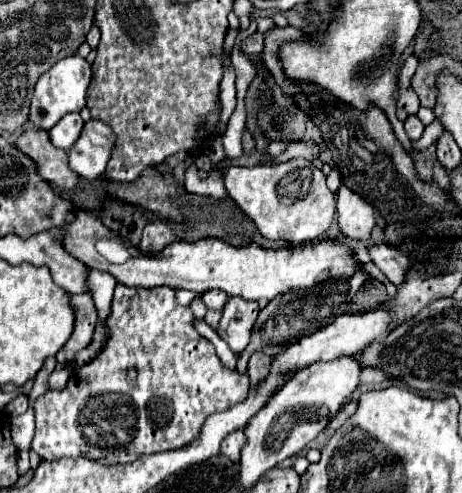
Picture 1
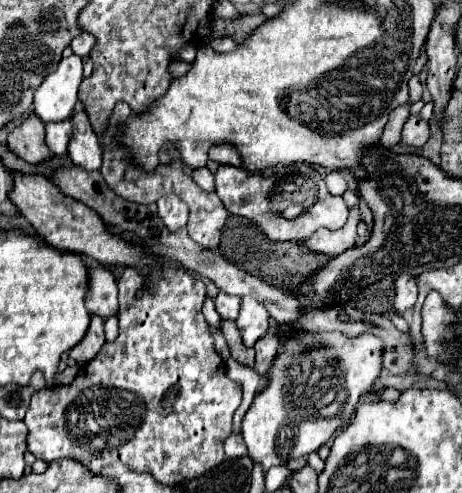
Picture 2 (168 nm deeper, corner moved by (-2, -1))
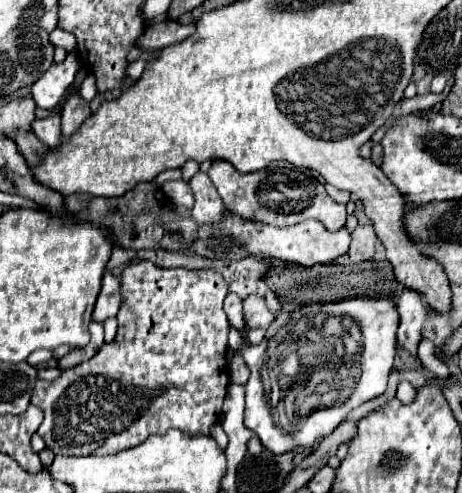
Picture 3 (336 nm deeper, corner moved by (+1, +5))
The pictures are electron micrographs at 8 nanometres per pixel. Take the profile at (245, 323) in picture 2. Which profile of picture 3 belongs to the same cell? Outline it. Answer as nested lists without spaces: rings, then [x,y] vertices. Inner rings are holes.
[[[251,294],[243,300],[243,312],[247,328],[267,328],[275,318],[259,294]]]

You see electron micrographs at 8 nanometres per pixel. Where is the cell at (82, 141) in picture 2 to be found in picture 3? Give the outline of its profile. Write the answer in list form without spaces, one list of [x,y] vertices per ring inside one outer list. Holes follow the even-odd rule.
[[[71,96],[65,106],[63,106],[63,112],[61,112],[61,134],[67,138],[71,136],[73,132],[79,130],[79,126],[83,124],[83,120],[87,120],[91,114],[89,110],[89,104],[79,96]]]

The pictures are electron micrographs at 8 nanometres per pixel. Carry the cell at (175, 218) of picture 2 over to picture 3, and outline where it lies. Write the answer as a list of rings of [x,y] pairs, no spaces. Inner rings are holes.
[[[173,180],[173,182],[165,182],[163,184],[165,196],[175,204],[175,206],[183,206],[183,208],[191,208],[193,206],[193,190],[185,180]]]

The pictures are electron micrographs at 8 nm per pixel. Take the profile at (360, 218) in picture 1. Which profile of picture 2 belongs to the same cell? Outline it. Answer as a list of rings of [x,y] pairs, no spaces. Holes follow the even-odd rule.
[[[354,206],[354,208],[350,208],[348,222],[346,222],[340,230],[320,228],[320,230],[314,232],[312,238],[308,238],[308,240],[304,242],[304,246],[308,246],[312,252],[322,252],[322,254],[326,254],[326,256],[338,256],[340,252],[344,252],[344,250],[356,246],[360,220],[362,220],[360,208]]]

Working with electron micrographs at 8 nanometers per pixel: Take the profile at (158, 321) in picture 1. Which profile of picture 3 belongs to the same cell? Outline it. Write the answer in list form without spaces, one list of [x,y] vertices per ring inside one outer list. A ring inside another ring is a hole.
[[[141,260],[141,262],[131,262],[123,276],[121,276],[121,292],[123,292],[123,306],[117,316],[119,320],[119,332],[115,342],[103,344],[101,350],[89,360],[79,366],[73,366],[69,370],[63,370],[61,376],[53,382],[47,380],[37,380],[35,392],[31,396],[31,404],[39,406],[45,414],[41,426],[39,426],[39,436],[45,440],[47,448],[53,454],[67,454],[67,456],[87,456],[87,454],[97,454],[97,456],[107,456],[107,454],[117,454],[121,450],[133,448],[135,444],[141,444],[147,436],[151,434],[165,434],[171,428],[181,428],[187,434],[209,434],[209,428],[219,420],[221,416],[221,406],[227,394],[229,386],[229,372],[227,372],[227,334],[229,334],[229,320],[223,310],[223,300],[229,292],[229,282],[217,272],[217,270],[187,270],[187,268],[173,268],[173,270],[163,270],[157,268],[155,264]]]

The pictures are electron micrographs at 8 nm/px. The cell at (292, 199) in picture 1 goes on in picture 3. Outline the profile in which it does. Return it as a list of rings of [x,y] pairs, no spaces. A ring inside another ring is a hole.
[[[213,160],[209,178],[215,184],[223,204],[235,214],[249,218],[253,222],[263,222],[271,226],[293,226],[301,220],[313,218],[321,222],[329,232],[337,232],[345,226],[345,204],[337,204],[307,170],[291,166],[267,166],[251,174],[239,174],[229,162]]]

